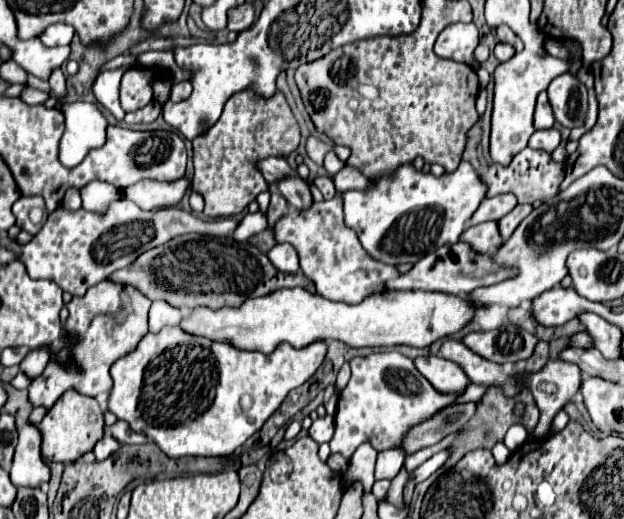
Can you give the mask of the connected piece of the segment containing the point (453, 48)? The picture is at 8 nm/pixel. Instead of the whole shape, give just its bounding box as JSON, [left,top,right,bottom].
[434,23,478,68]

